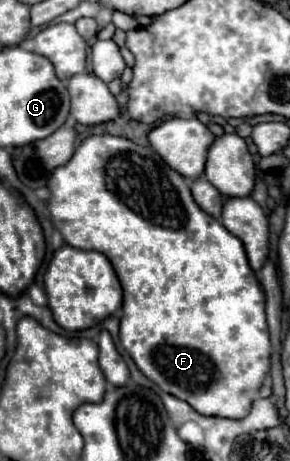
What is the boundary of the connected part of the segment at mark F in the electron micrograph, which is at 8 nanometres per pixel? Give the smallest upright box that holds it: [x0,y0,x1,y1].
[48,134,270,418]

